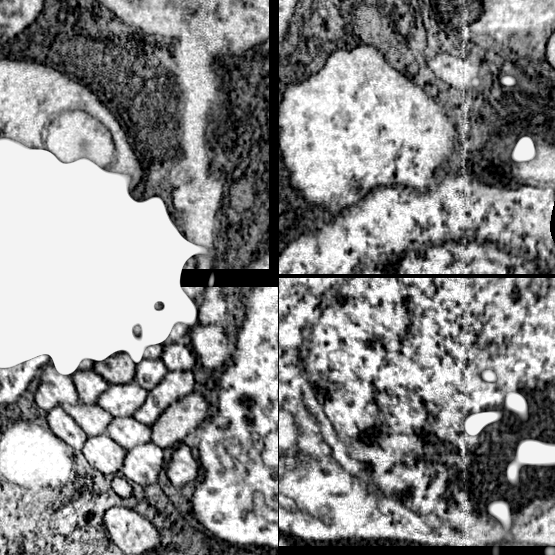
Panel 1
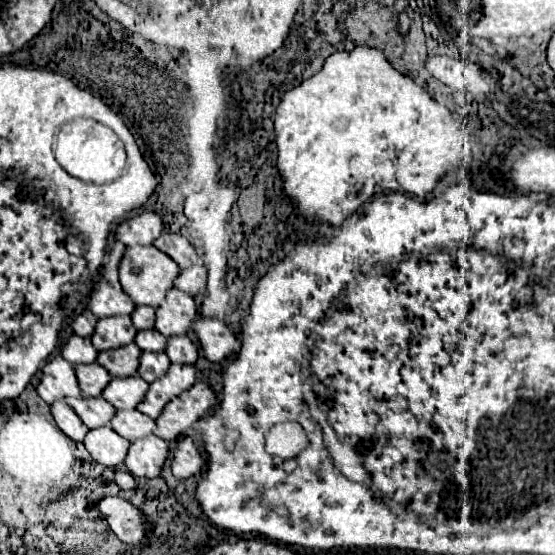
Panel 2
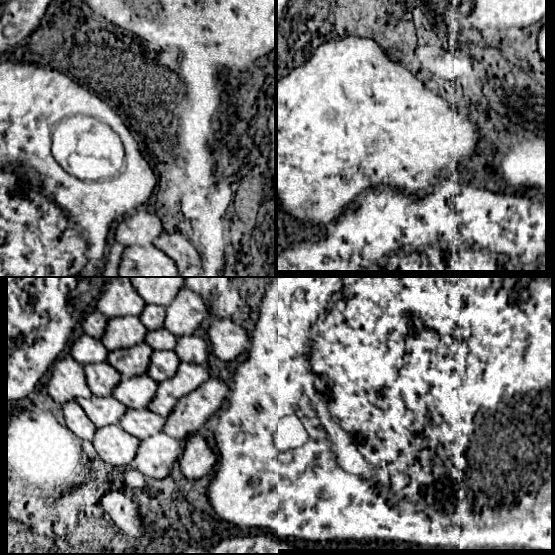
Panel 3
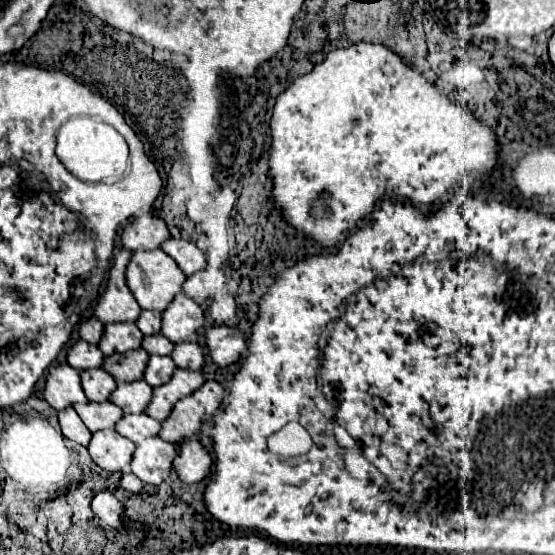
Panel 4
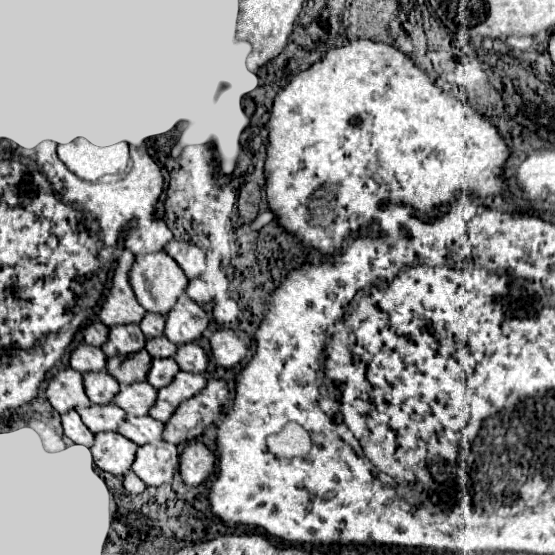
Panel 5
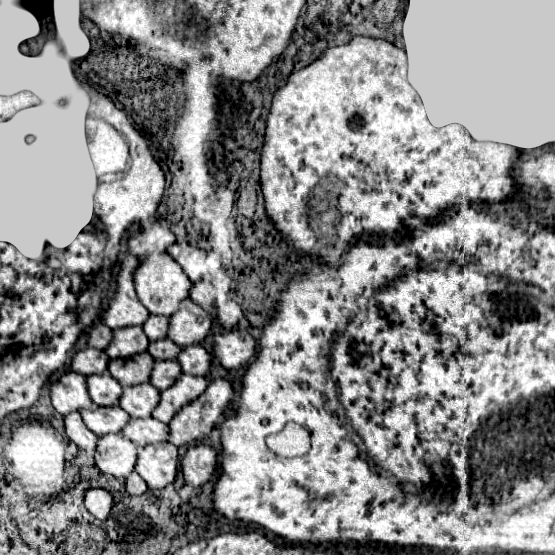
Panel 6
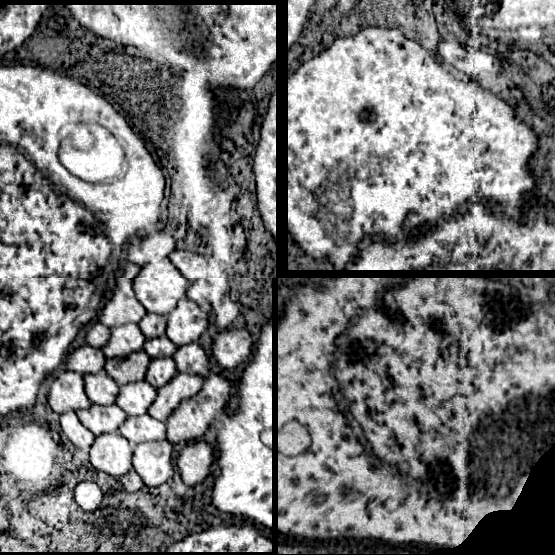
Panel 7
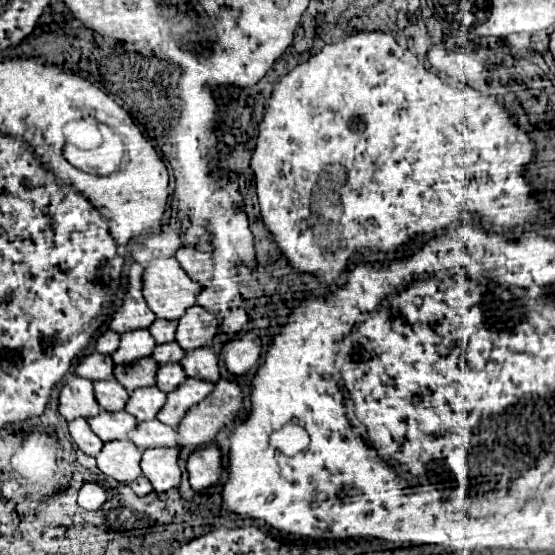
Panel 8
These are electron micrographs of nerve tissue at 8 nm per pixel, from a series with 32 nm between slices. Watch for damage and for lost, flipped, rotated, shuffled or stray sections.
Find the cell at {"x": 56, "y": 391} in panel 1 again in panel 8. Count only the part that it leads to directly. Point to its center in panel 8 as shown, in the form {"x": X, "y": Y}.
{"x": 76, "y": 399}

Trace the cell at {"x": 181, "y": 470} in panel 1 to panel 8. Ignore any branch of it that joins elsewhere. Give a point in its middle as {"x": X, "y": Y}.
{"x": 204, "y": 465}

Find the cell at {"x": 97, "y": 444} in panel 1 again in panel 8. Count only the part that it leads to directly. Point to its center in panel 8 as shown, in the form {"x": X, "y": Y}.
{"x": 120, "y": 459}

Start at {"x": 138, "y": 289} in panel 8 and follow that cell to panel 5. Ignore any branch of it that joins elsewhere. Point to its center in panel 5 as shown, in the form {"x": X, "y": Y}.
{"x": 120, "y": 307}

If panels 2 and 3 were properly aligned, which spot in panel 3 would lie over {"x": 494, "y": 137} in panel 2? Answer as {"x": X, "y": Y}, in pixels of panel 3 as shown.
{"x": 484, "y": 129}

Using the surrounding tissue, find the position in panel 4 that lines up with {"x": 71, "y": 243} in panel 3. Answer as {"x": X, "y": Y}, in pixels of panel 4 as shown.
{"x": 75, "y": 245}

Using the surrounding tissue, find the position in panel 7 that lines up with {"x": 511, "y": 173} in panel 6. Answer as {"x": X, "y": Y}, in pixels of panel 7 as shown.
{"x": 521, "y": 165}

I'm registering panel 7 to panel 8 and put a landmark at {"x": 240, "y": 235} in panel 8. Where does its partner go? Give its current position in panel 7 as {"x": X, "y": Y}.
{"x": 238, "y": 239}

